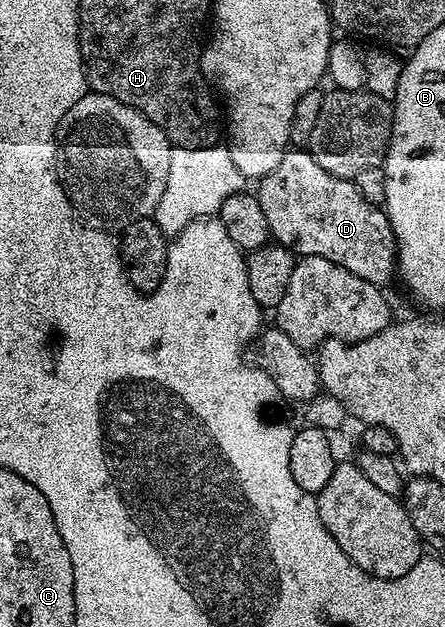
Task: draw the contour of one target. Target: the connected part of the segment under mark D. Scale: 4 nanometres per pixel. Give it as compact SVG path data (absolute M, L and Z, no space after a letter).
M289 149L283 161L263 176L256 187L255 194L263 209L263 217L267 217L270 236L278 244L288 247L295 256L327 257L327 261L343 265L347 273L355 273L355 277L378 285L386 285L395 279L397 239L393 235L389 216L378 204L362 197L352 179L333 176L315 161L308 150Z

